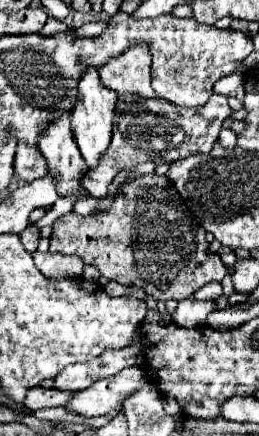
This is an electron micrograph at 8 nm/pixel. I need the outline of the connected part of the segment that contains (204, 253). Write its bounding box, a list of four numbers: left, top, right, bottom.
[49,174,229,300]

